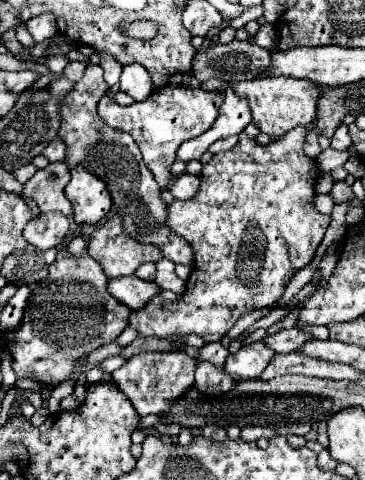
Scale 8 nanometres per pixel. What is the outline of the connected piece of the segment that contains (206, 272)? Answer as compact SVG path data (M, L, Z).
M295 127L281 139L275 139L269 145L259 145L253 137L241 133L239 143L231 151L213 155L203 167L203 187L199 193L189 201L175 201L167 207L171 229L189 241L195 251L195 269L187 279L185 293L177 301L165 301L157 296L143 309L131 313L129 323L141 333L141 337L163 337L177 349L185 349L185 345L173 341L173 335L195 333L203 337L205 343L221 341L243 313L281 299L291 277L315 257L331 223L331 219L321 215L313 205L319 169L317 163L303 153L305 135L305 127Z

